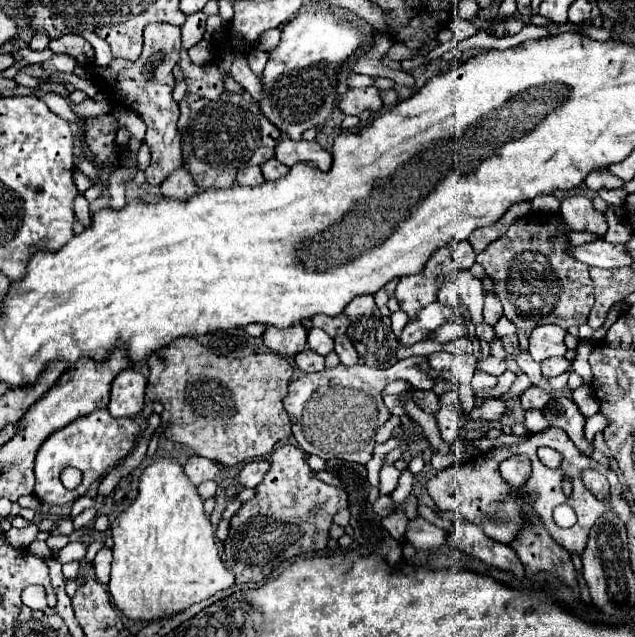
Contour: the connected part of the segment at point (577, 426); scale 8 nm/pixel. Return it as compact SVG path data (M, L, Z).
M569 397L551 399L545 405L545 419L547 419L549 425L561 427L585 455L593 453L593 445L585 443L585 439L583 439L585 417L581 415L579 407Z

